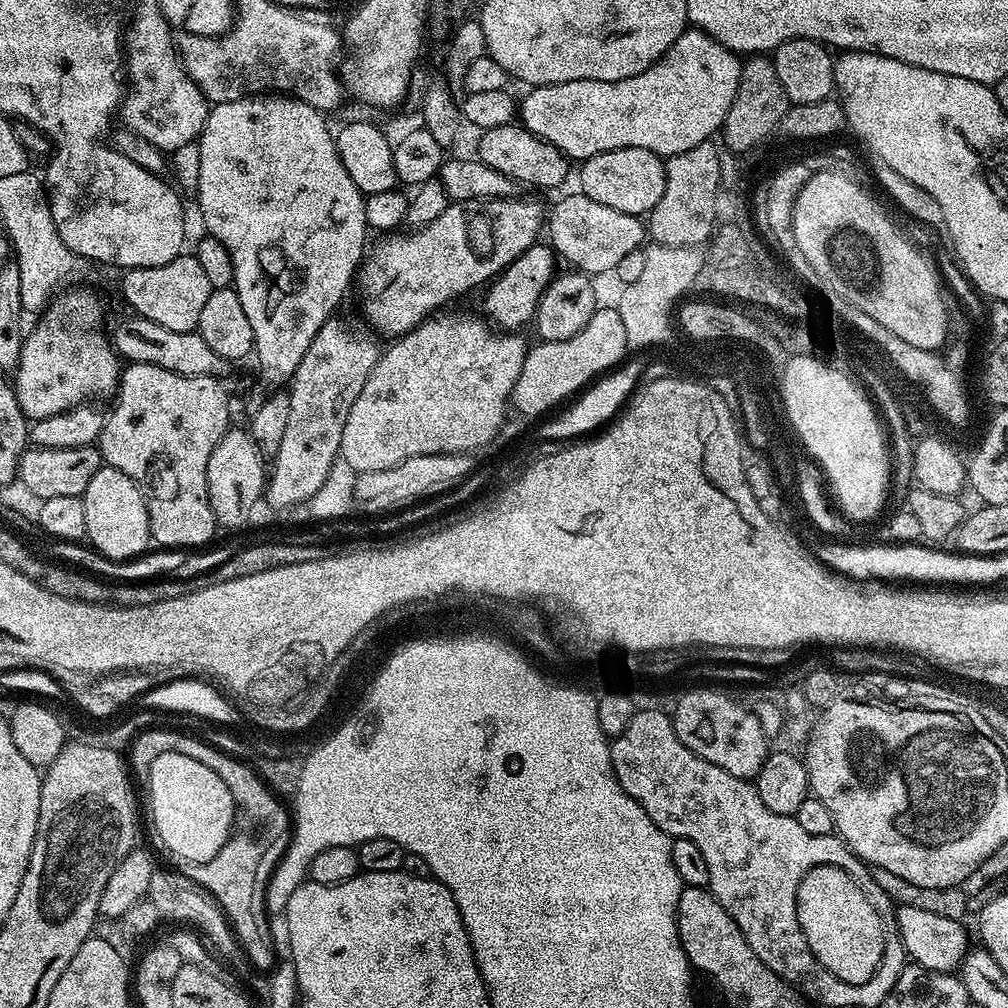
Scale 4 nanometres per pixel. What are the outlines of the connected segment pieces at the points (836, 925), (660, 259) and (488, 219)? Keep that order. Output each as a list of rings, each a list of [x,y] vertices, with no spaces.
[[[831,862],[811,868],[798,886],[796,913],[802,934],[821,966],[842,978],[842,982],[865,984],[870,982],[870,978],[874,978],[884,953],[884,922],[881,913],[877,912],[870,902],[870,898],[866,898],[859,879],[856,881],[846,869],[835,868]]]
[[[655,242],[645,247],[645,269],[635,282],[625,285],[616,302],[622,326],[631,349],[636,350],[642,342],[658,340],[666,334],[666,312],[673,300],[681,292],[689,291],[694,285],[697,274],[704,265],[705,253],[698,248],[666,247]]]
[[[478,200],[452,202],[434,222],[425,224],[410,236],[388,234],[376,249],[367,253],[358,272],[360,298],[366,308],[365,319],[379,332],[389,332],[399,338],[424,323],[425,319],[439,313],[443,304],[467,294],[471,288],[479,289],[500,275],[530,246],[541,239],[546,224],[546,208],[536,200]]]

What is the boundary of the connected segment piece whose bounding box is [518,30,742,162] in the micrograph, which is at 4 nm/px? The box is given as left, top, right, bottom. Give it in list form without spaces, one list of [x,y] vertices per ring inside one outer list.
[[[686,30],[676,39],[674,46],[663,56],[657,64],[652,64],[642,74],[622,78],[618,82],[594,82],[593,80],[583,80],[582,82],[566,82],[565,84],[551,84],[541,88],[532,88],[529,96],[519,101],[518,120],[523,127],[534,133],[538,138],[550,142],[563,152],[572,162],[583,162],[594,158],[598,154],[606,154],[606,150],[622,150],[623,148],[641,148],[650,150],[655,156],[667,158],[674,154],[682,154],[682,150],[694,150],[694,146],[707,144],[713,139],[712,135],[719,133],[724,126],[726,114],[730,114],[730,106],[738,94],[740,85],[740,70],[742,60],[737,53],[731,52],[726,46],[719,44],[714,38],[710,38],[705,32],[699,30]]]

